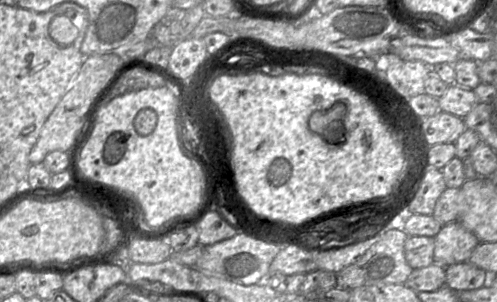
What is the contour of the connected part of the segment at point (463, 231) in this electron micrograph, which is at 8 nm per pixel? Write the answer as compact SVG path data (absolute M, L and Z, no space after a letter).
M459 221L442 225L434 237L434 262L444 267L466 262L479 243L478 238Z

